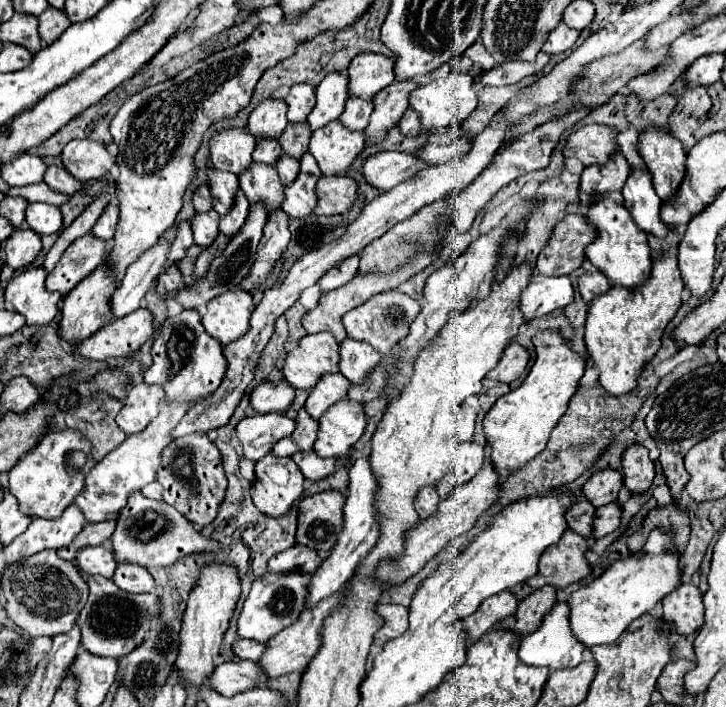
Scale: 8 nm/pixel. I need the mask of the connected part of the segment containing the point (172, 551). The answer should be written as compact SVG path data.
M133 492L131 500L127 500L127 502L129 504L125 504L123 512L119 512L119 516L117 516L115 532L111 534L113 552L115 552L115 558L119 564L131 562L131 564L139 564L143 568L171 566L187 554L219 550L219 546L221 546L215 540L201 536L199 530L195 526L191 526L191 522L185 516L181 516L175 508L171 508L165 502L149 500L141 492Z

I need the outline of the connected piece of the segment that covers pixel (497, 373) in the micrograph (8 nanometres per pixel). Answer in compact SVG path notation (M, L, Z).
M511 342L503 350L503 356L501 356L499 364L487 374L487 378L495 378L499 382L507 382L509 384L509 382L517 380L525 372L527 362L529 362L527 350L523 346L519 346L517 342Z

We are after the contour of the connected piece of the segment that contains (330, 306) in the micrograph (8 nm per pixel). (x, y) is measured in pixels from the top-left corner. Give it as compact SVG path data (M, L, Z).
M443 232L443 240L439 240L439 248L435 248L435 252L427 252L427 256L415 256L415 260L411 260L411 264L407 264L407 268L399 268L399 270L395 270L395 272L391 272L391 274L371 272L371 274L367 274L367 276L355 276L355 278L353 278L351 282L347 282L345 286L339 286L339 288L335 288L335 290L331 290L331 292L321 292L321 298L319 298L317 308L315 308L315 310L309 310L309 312L303 316L303 320L301 320L303 328L307 330L307 334L331 332L331 334L335 336L335 340L343 342L343 340L347 338L345 328L343 328L343 324L341 324L343 314L349 312L349 310L353 310L353 308L357 308L357 306L361 306L365 300L369 300L371 296L375 296L375 294L379 294L379 292L397 288L399 284L403 284L405 280L409 280L413 274L421 272L421 270L427 268L429 264L433 264L433 260L435 260L433 256L439 254L439 250L441 250L447 234L449 234L449 232Z

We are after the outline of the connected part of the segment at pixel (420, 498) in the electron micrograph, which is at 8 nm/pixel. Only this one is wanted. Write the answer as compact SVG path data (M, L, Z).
M425 486L419 494L417 494L417 500L415 500L415 510L419 512L421 518L425 516L431 516L437 508L437 502L439 502L439 496L435 492L435 486Z

